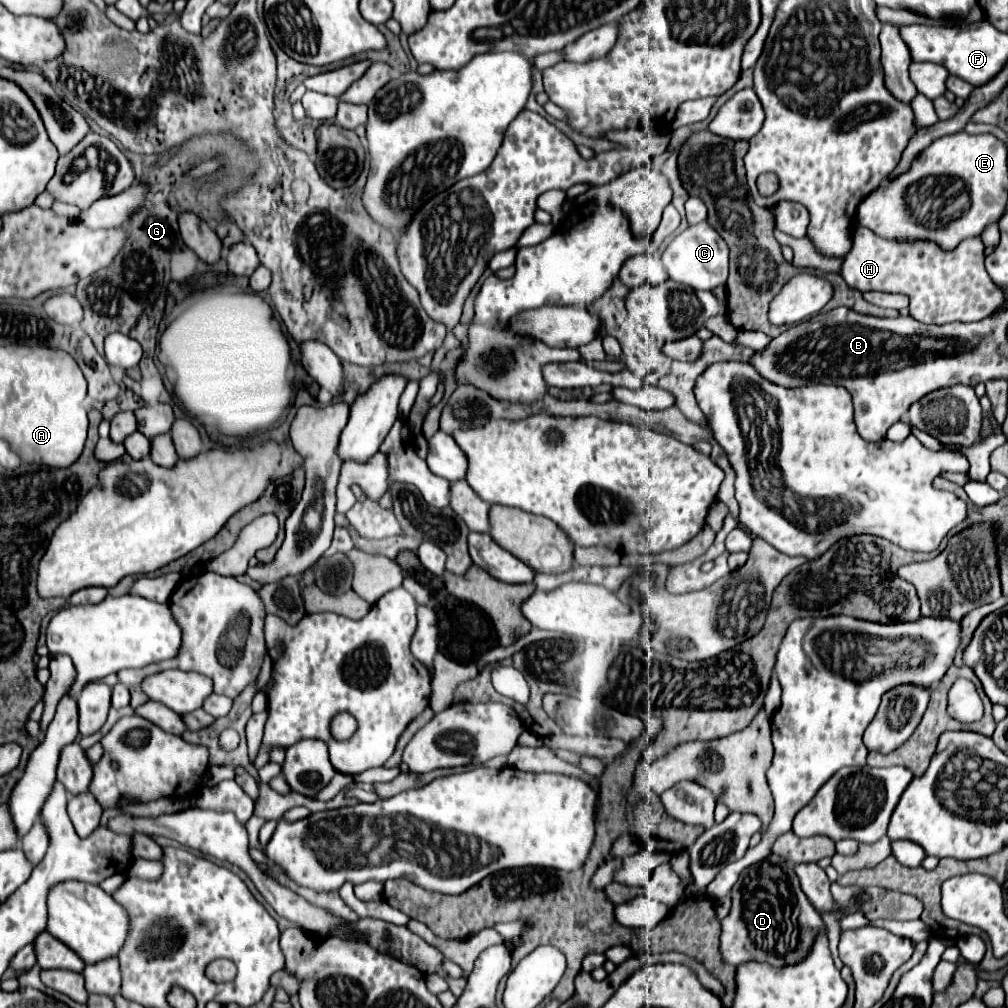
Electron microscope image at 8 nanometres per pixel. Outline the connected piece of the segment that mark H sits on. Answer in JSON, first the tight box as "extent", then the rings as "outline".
{"extent":[842,227,1004,323],"outline":[[[858,227],[853,246],[842,264],[842,277],[848,287],[858,291],[890,291],[910,297],[910,317],[922,323],[954,323],[982,321],[996,311],[1004,295],[992,283],[984,267],[984,243],[980,237],[964,239],[952,251],[940,251],[936,243],[896,243],[880,239],[880,235]]]}

